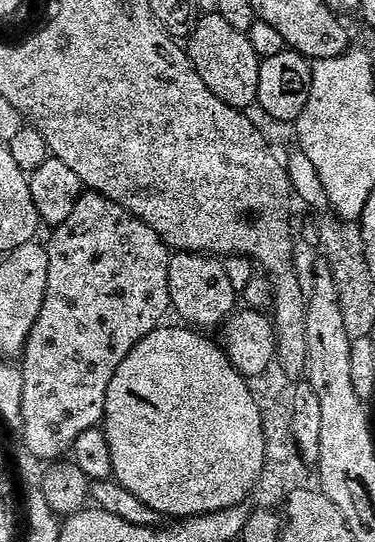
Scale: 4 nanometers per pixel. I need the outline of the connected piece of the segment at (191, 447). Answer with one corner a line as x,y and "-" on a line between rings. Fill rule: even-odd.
180,324
168,325
161,325
160,329
150,332
150,336
143,338
134,348
134,352
130,352
130,356
122,360
118,372
114,372
114,380
110,380
102,429
106,440
110,440
115,481
120,482
122,488
126,488
126,492
134,492
134,496
138,496
142,504
150,504
154,512
158,512
165,519
172,518
168,520
197,518
203,514
217,514
226,508
245,505
253,497
262,476
264,463
270,458
268,442
264,438
265,411
260,410
254,396
251,395
249,379
237,372
232,360
225,356
224,351
213,339
211,342
210,339
200,335
203,333

